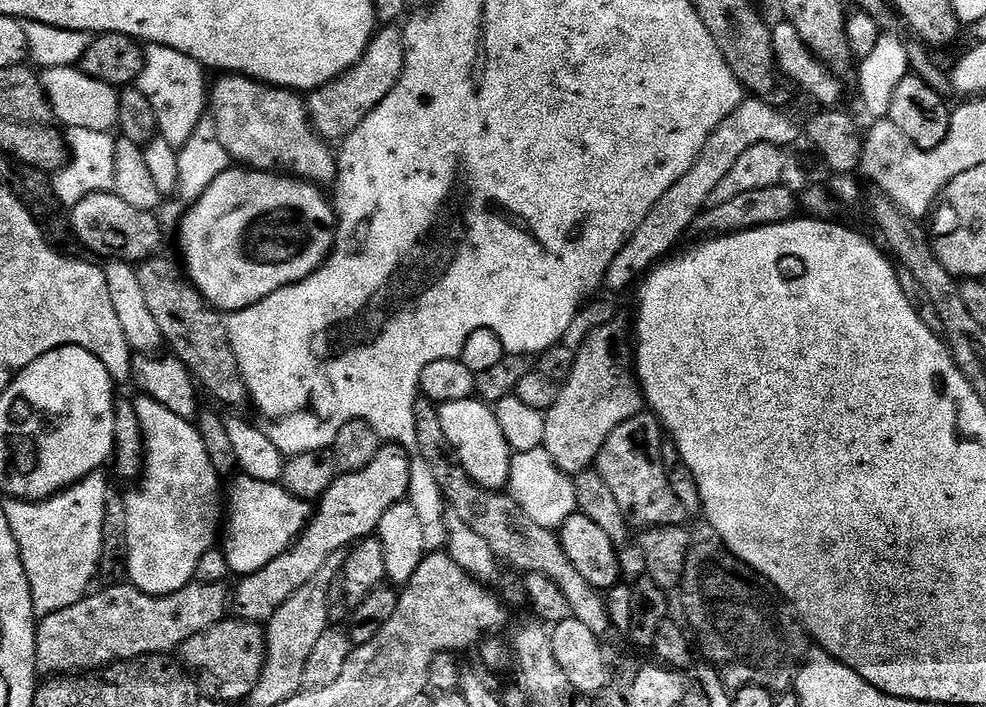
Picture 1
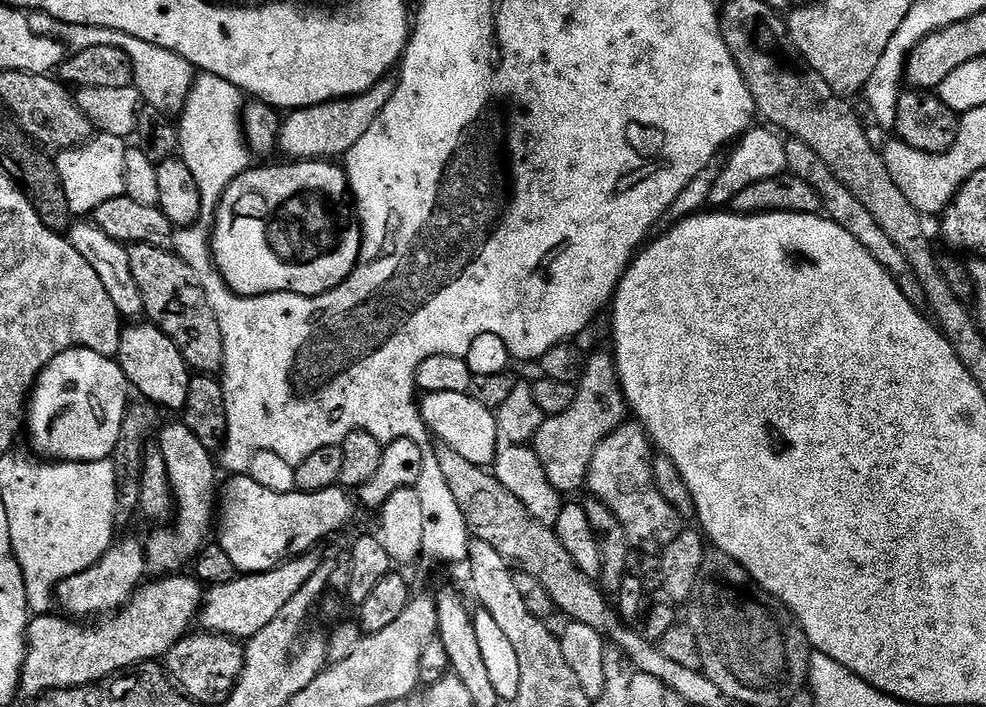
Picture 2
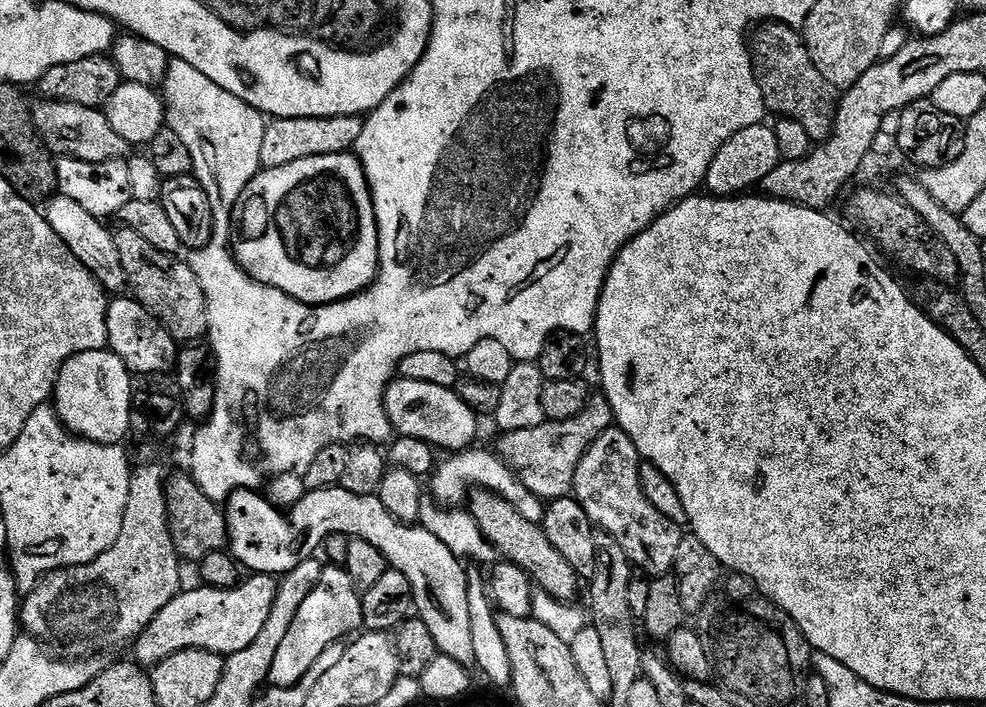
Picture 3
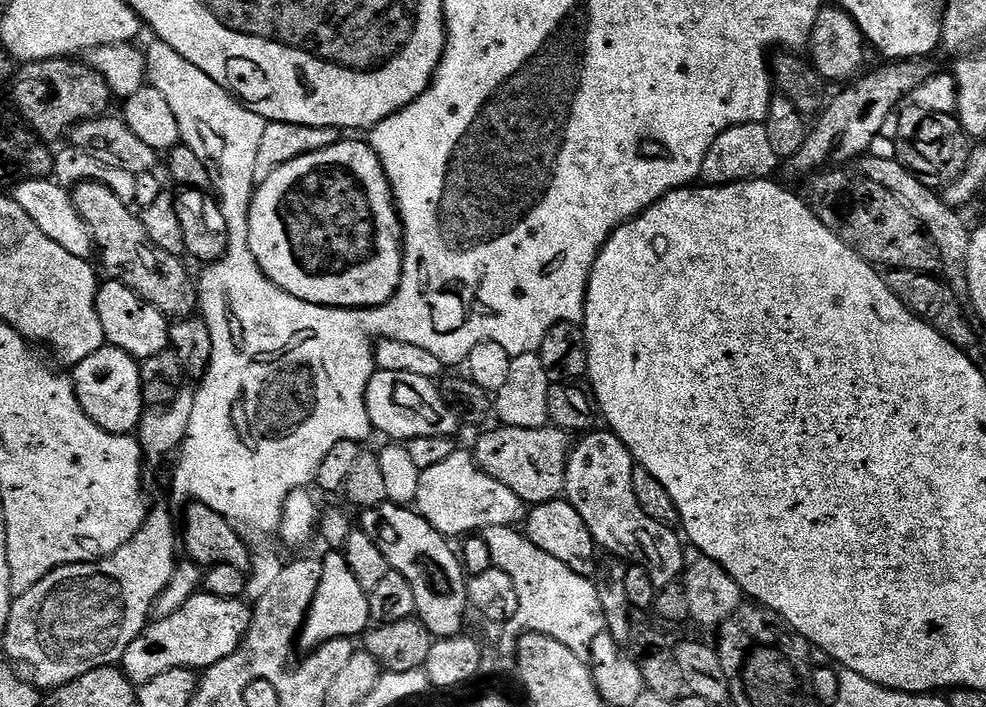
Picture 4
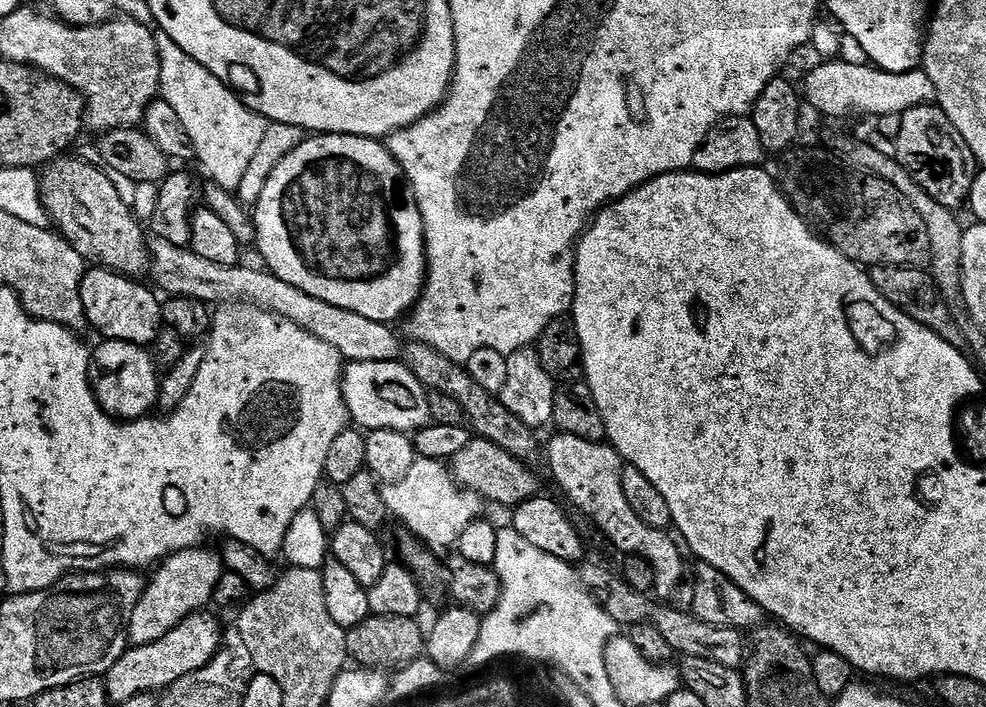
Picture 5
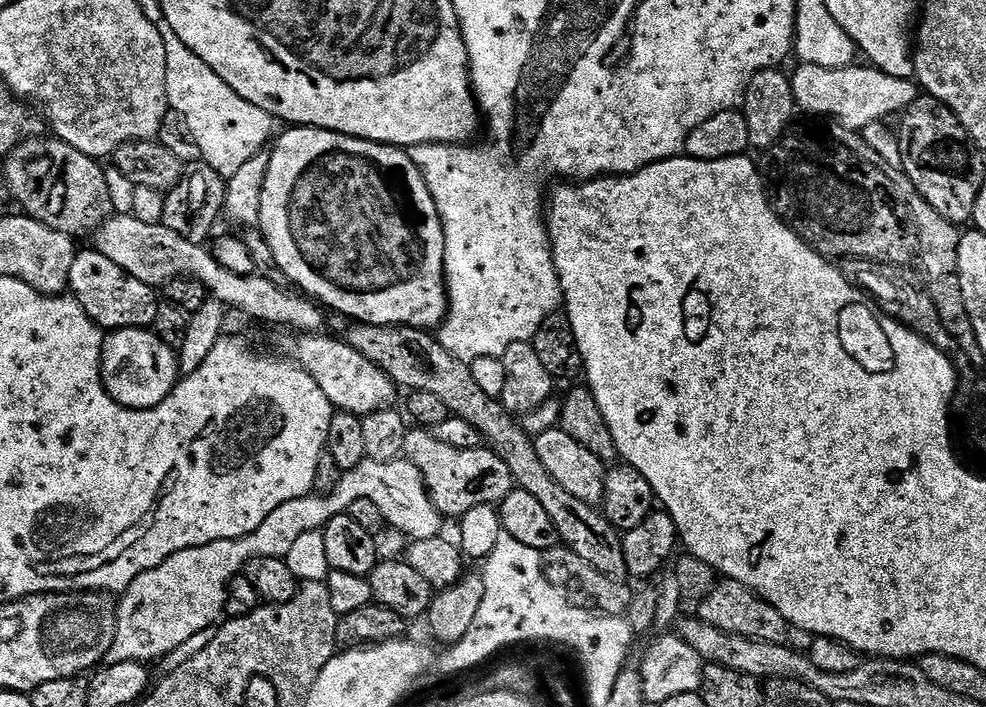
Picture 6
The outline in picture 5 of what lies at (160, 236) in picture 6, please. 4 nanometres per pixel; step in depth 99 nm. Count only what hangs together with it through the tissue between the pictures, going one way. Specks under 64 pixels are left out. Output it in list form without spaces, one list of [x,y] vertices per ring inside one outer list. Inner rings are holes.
[[[153,239],[150,244],[151,283],[161,293],[194,298],[209,306],[247,302],[255,308],[277,312],[282,318],[302,326],[302,330],[322,338],[322,342],[334,346],[348,362],[386,362],[401,359],[402,343],[400,344],[399,338],[391,332],[393,329],[389,325],[362,318],[362,314],[354,314],[338,306],[330,306],[330,302],[322,302],[298,290],[298,286],[282,282],[282,278],[278,278],[273,272],[259,272],[256,268],[244,267],[214,266],[214,262],[209,262],[208,259],[198,258],[198,254],[194,254],[191,247],[179,248],[165,240]]]

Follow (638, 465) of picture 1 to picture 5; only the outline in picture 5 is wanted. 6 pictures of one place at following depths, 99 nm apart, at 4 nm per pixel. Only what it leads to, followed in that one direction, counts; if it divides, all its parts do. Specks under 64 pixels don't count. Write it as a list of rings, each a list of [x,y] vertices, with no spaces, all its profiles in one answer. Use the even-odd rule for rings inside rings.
[[[560,432],[546,444],[546,456],[547,452],[548,468],[557,486],[564,491],[565,498],[618,551],[628,556],[641,556],[654,570],[655,599],[660,602],[671,601],[674,590],[686,576],[685,553],[675,539],[672,541],[668,537],[669,533],[665,529],[646,526],[646,522],[634,514],[630,502],[626,502],[626,490],[622,490],[622,474],[626,465],[616,449],[607,442],[586,442],[586,438],[574,438],[574,434]]]

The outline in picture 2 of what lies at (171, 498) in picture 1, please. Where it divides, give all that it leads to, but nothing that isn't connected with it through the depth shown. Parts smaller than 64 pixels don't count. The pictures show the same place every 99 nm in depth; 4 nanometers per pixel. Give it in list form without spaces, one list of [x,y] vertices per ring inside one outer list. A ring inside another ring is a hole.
[[[176,422],[176,424],[165,423],[158,432],[158,450],[162,454],[162,458],[166,458],[166,466],[168,467],[168,477],[170,478],[170,486],[172,487],[172,498],[174,501],[174,521],[176,520],[176,529],[164,528],[168,526],[160,526],[156,533],[149,540],[146,540],[146,555],[148,557],[148,567],[156,574],[176,574],[193,563],[196,555],[205,544],[209,543],[210,533],[214,528],[214,517],[218,512],[218,481],[216,482],[216,468],[218,472],[218,464],[214,459],[213,453],[206,450],[206,446],[202,446],[202,442],[198,442],[198,438],[194,438],[194,434],[190,434],[190,430],[184,423]]]

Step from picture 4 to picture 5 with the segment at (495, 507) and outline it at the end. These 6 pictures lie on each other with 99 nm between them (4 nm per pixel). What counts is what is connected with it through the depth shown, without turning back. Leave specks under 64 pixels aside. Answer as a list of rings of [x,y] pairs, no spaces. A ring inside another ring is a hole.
[[[416,459],[404,477],[393,484],[383,485],[382,491],[389,513],[395,519],[397,516],[408,527],[409,533],[433,550],[459,545],[462,530],[485,515],[484,497],[460,487],[449,465],[438,460]]]

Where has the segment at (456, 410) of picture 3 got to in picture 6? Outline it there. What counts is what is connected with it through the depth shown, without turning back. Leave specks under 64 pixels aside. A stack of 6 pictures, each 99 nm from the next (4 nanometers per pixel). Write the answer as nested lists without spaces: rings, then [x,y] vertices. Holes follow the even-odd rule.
[[[300,334],[292,339],[296,340],[285,342],[284,348],[288,351],[285,353],[306,369],[318,386],[322,386],[322,394],[330,398],[333,409],[353,412],[355,416],[363,418],[397,403],[397,384],[382,370],[378,370],[370,358],[362,358],[362,354],[358,354],[358,350],[354,350],[343,339],[331,340],[328,334]]]

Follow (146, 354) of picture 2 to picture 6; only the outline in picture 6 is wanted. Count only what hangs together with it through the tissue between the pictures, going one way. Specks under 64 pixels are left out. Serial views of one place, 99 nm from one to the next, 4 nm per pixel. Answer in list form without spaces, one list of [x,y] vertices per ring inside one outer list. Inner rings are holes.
[[[88,246],[85,252],[84,249],[77,251],[74,266],[70,266],[68,288],[82,306],[82,310],[86,310],[90,319],[102,329],[151,329],[155,325],[161,305],[157,289],[146,282],[138,282],[134,274],[126,274],[122,266],[110,262],[110,258],[106,258],[106,254],[97,252],[95,247]]]

